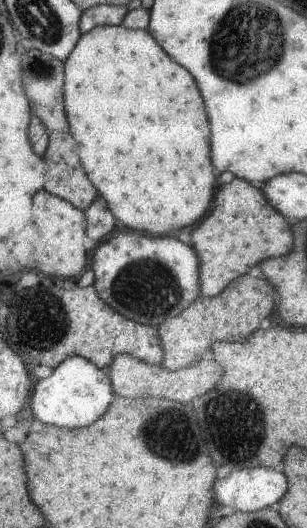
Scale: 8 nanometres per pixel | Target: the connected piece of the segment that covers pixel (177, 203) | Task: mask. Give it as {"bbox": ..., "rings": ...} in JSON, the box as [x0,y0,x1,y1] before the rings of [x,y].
{"bbox":[64,25,215,236],"rings":[[[101,25],[88,30],[87,33],[80,34],[79,40],[73,47],[69,56],[64,60],[64,113],[69,118],[69,130],[73,130],[73,140],[77,142],[78,158],[81,158],[81,166],[93,182],[93,186],[97,186],[97,190],[101,190],[101,198],[107,202],[111,214],[117,219],[117,222],[125,224],[131,230],[139,230],[139,232],[147,232],[153,236],[165,236],[171,230],[179,230],[183,226],[191,226],[193,222],[197,222],[209,208],[211,196],[213,196],[213,184],[215,184],[215,176],[213,176],[213,168],[209,162],[209,124],[205,118],[205,110],[203,110],[203,102],[199,96],[199,90],[195,86],[195,80],[191,78],[191,74],[177,66],[161,48],[155,39],[145,29],[130,29],[123,25]]]}

